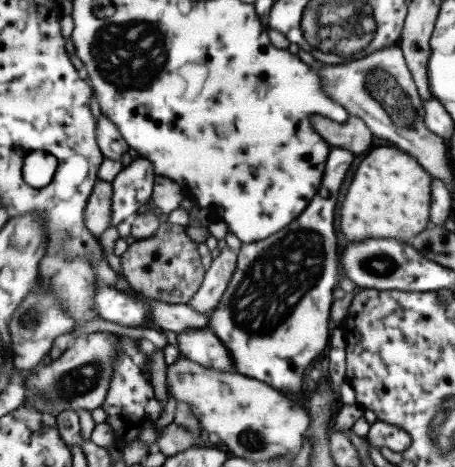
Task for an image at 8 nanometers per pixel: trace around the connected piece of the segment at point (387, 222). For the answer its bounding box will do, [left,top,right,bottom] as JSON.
[338,147,430,242]

